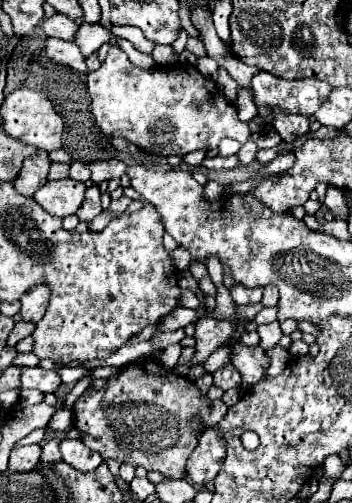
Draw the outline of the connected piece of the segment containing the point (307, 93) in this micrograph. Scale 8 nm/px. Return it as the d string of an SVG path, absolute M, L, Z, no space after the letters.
M258 72L252 78L254 102L266 124L272 124L274 108L288 114L302 114L312 120L316 108L324 104L330 90L330 84L320 80L284 80L268 72Z

